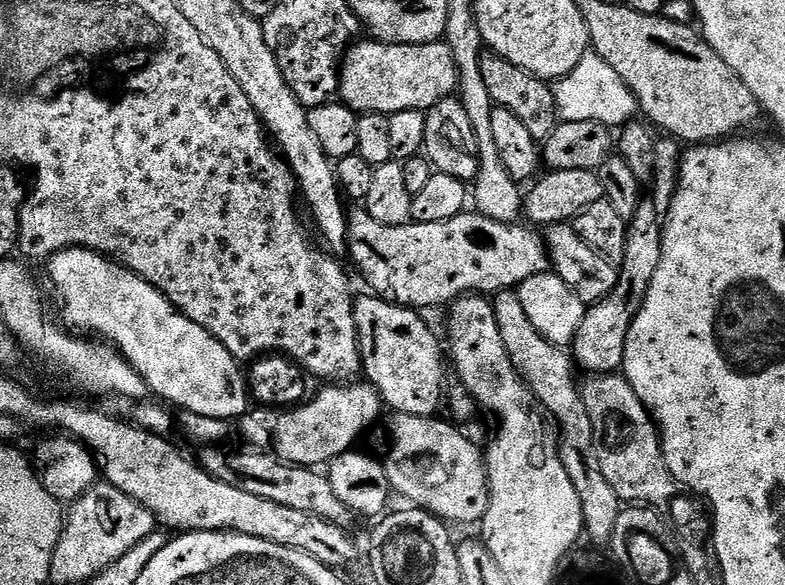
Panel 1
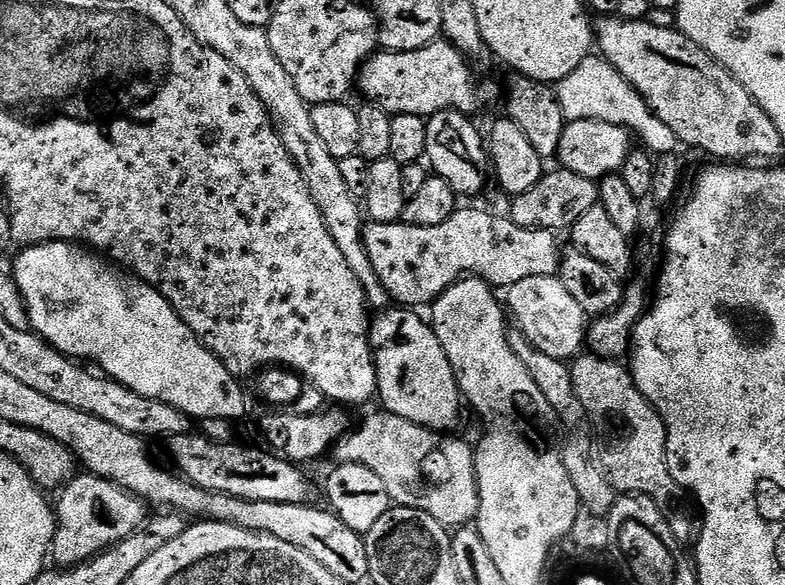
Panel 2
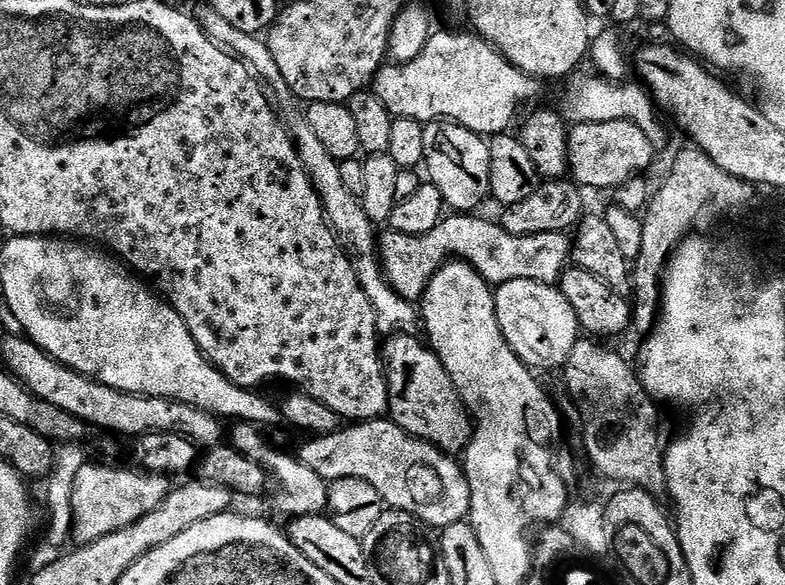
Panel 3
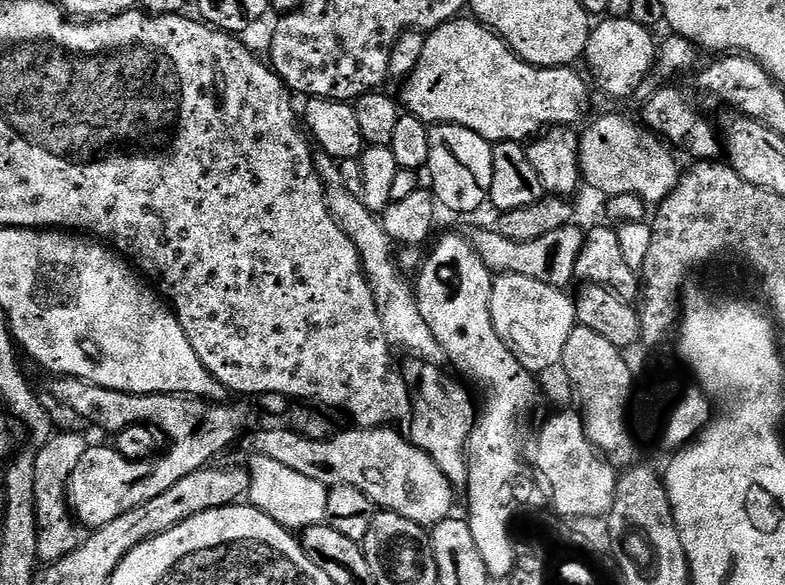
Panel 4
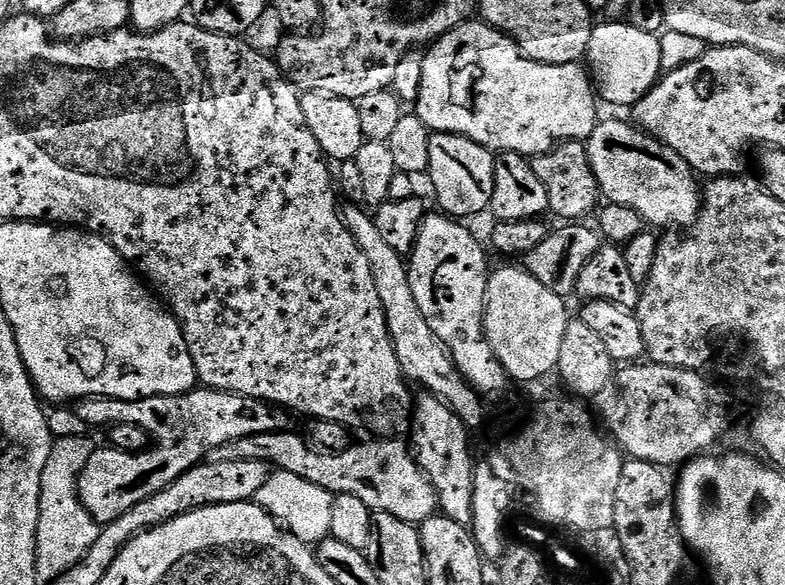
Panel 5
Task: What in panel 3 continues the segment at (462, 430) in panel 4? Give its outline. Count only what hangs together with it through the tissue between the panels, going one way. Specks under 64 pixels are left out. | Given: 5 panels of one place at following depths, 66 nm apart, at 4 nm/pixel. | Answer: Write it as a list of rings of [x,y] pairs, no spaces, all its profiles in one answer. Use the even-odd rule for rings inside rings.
[[[392,334],[382,344],[388,378],[387,415],[399,428],[406,430],[406,434],[435,444],[441,452],[463,453],[472,438],[474,421],[438,354],[421,337],[420,341],[412,335],[416,334]]]

